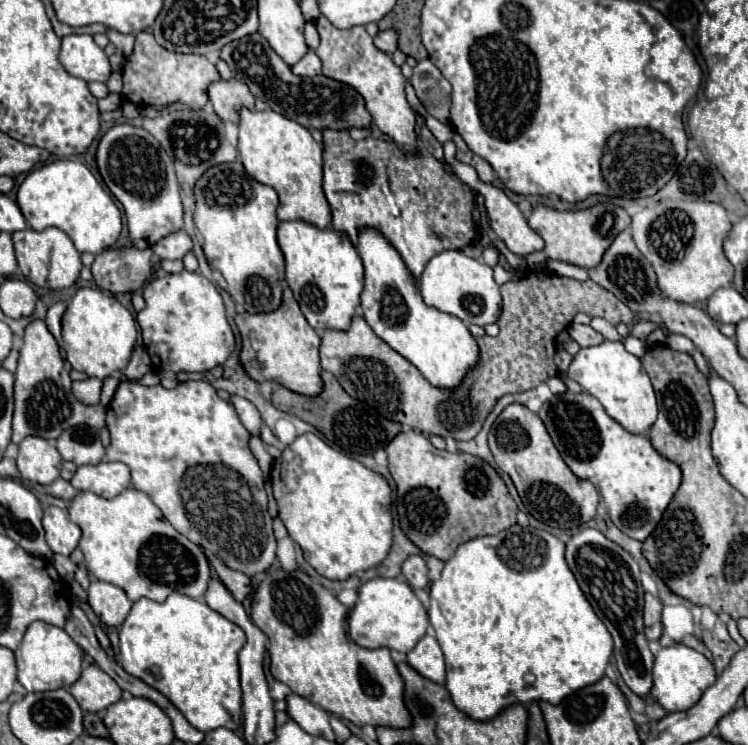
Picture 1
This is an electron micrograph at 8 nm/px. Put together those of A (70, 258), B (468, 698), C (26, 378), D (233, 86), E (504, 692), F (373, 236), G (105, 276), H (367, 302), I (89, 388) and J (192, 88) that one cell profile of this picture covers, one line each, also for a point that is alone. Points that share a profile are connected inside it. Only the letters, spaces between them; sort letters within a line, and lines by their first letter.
A
B E
C
D
F H
G
I
J

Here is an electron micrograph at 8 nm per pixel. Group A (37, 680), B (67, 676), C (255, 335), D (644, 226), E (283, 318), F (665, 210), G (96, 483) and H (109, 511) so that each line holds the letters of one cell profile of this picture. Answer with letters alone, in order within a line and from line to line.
A B
C E
D F
G
H

